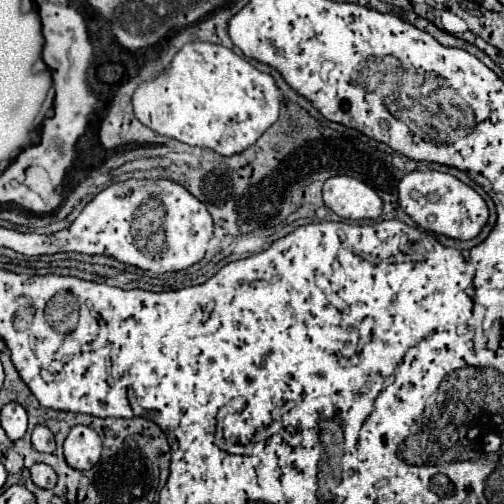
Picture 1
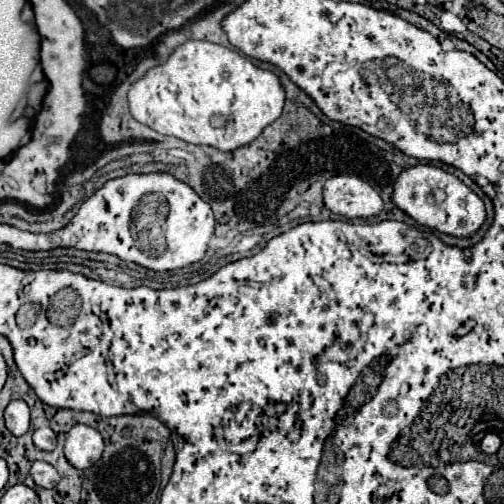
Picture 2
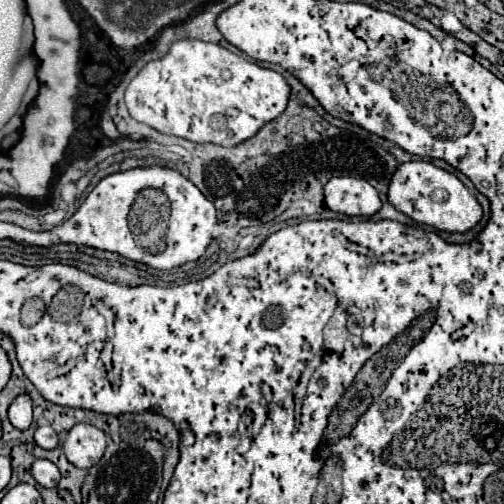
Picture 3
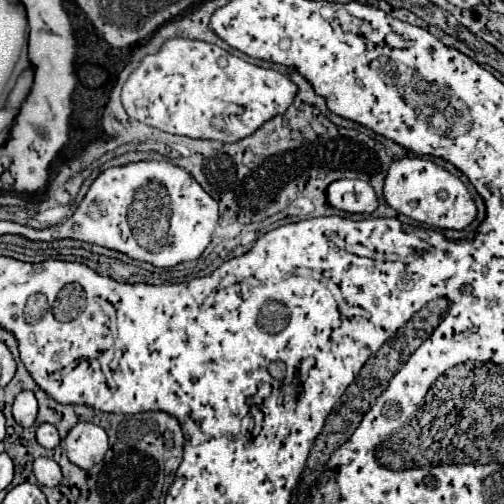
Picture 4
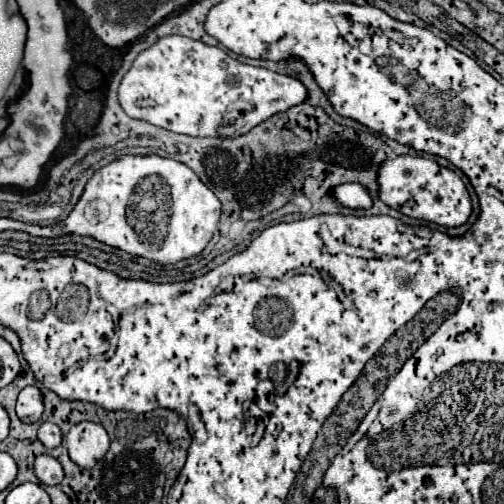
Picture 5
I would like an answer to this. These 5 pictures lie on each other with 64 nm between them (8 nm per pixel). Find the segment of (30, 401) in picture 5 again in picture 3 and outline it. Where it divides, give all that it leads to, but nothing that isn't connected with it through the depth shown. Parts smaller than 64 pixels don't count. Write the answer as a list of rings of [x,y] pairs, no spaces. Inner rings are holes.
[[[28,394],[16,396],[16,400],[8,408],[8,418],[18,430],[28,430],[32,424],[32,398]]]

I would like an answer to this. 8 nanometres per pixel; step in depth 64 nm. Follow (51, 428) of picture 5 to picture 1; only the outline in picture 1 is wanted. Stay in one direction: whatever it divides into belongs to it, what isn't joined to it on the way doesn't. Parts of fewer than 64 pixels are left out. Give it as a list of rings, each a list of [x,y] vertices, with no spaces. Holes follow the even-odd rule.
[[[44,426],[34,428],[32,444],[38,452],[54,452],[54,448],[56,448],[56,442],[54,442],[54,436],[52,436],[50,428],[44,428]]]

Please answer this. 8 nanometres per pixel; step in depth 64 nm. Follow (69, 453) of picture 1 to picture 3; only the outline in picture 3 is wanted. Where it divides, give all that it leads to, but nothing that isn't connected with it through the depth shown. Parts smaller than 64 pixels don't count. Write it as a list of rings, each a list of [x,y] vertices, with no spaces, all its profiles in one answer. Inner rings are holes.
[[[76,424],[64,442],[66,458],[76,468],[90,468],[100,462],[106,450],[106,436],[92,424]]]

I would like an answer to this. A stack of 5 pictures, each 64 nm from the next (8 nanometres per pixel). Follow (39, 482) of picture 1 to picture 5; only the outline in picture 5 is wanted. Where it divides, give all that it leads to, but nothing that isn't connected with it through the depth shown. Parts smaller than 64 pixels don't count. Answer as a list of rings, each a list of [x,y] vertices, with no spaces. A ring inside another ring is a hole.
[[[42,454],[42,456],[36,458],[34,472],[36,472],[36,476],[42,484],[60,484],[62,478],[64,478],[62,464],[48,454]]]

